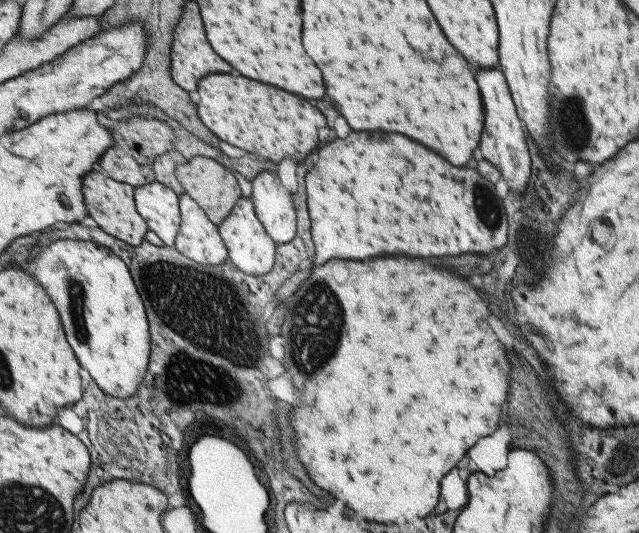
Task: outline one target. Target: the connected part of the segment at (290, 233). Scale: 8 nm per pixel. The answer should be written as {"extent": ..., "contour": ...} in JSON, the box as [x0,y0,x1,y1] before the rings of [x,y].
{"extent":[251,171,296,243],"contour":[[[261,171],[251,180],[254,210],[265,232],[277,243],[293,240],[296,231],[296,214],[292,194],[279,184],[275,172]]]}

